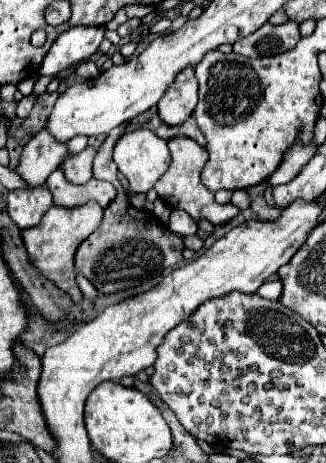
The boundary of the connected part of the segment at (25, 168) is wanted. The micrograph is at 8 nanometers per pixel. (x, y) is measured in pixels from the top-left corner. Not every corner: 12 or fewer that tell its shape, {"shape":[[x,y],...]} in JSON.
{"shape":[[50,131],[26,143],[16,171],[42,185],[62,165],[68,143]]}

